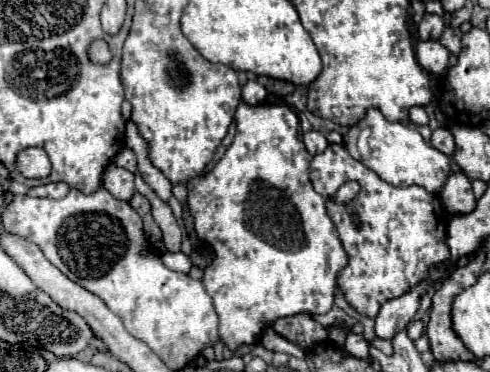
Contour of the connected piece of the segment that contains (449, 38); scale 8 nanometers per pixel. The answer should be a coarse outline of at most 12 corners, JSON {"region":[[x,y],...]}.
{"region":[[448,27],[440,41],[458,53],[462,49],[462,31]]}

